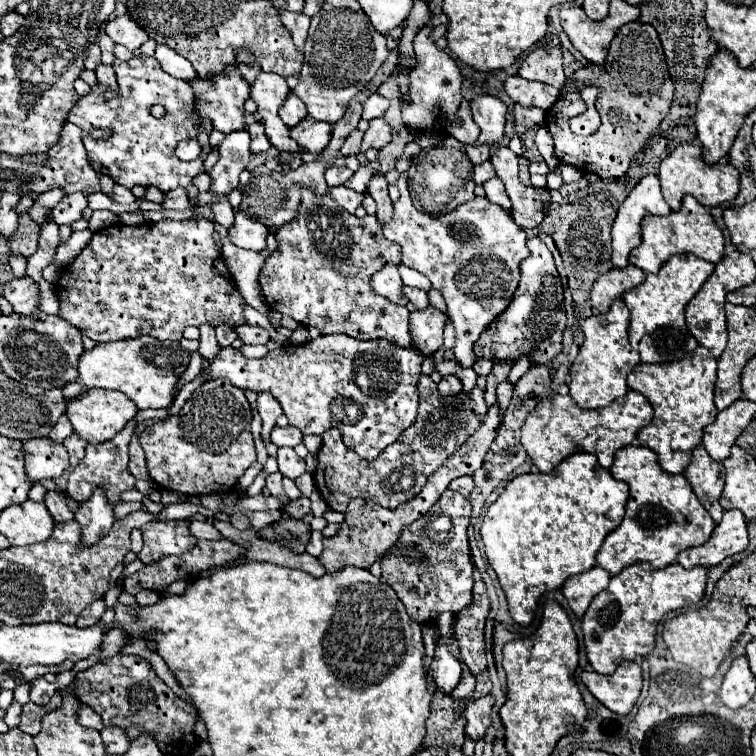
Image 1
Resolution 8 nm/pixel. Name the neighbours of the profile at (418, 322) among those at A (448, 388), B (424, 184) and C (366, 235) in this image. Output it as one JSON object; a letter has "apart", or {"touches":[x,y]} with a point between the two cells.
{"A":"apart","B":"apart","C":{"touches":[408,330]}}

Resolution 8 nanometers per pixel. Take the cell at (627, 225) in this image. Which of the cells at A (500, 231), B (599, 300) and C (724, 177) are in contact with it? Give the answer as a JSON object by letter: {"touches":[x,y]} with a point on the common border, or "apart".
{"A":"apart","B":{"touches":[621,267]},"C":{"touches":[663,194]}}

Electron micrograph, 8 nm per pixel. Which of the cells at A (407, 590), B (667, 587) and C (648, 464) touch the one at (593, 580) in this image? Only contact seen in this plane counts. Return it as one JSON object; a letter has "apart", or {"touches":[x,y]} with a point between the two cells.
{"A":"apart","B":{"touches":[595,596]},"C":{"touches":[604,568]}}

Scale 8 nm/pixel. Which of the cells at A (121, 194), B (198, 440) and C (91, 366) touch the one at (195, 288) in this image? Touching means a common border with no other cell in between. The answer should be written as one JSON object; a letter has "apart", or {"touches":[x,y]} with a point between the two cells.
{"A":"apart","B":"apart","C":{"touches":[139,336]}}

